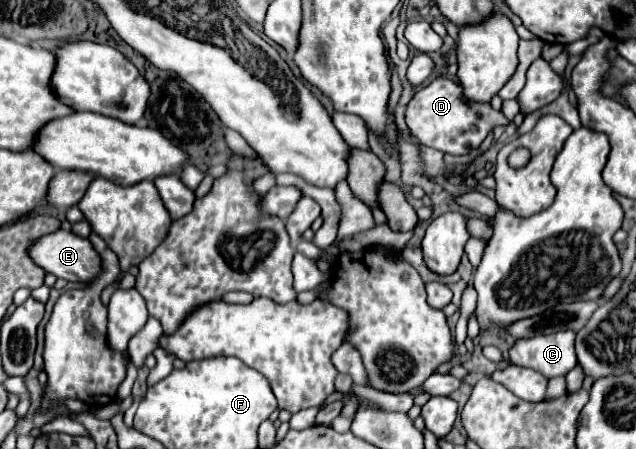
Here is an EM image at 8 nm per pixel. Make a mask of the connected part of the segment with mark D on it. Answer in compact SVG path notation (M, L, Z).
M438 76L432 84L418 90L406 108L406 124L412 136L420 144L446 154L468 154L470 150L482 144L486 134L496 124L506 124L506 122L508 120L490 104L466 100L462 86L446 76Z

